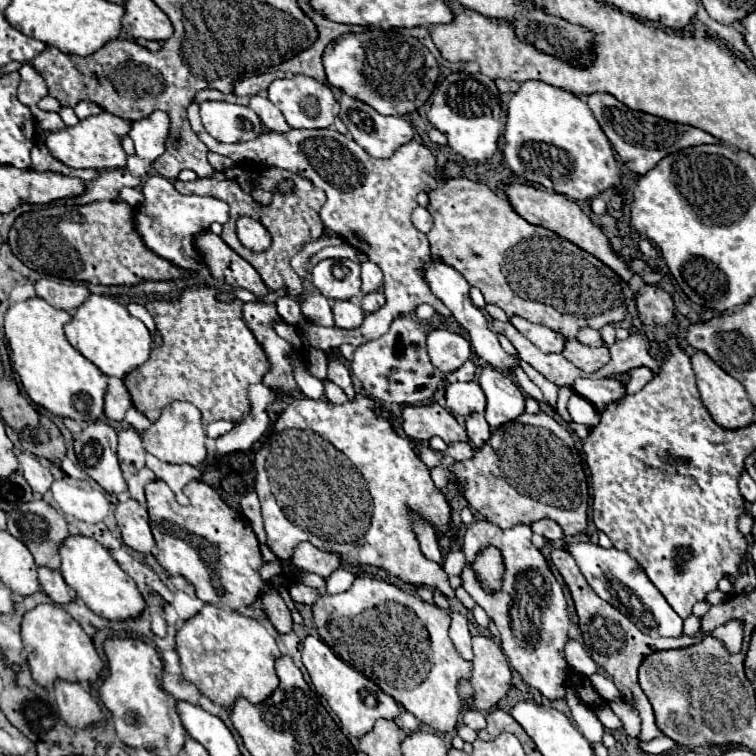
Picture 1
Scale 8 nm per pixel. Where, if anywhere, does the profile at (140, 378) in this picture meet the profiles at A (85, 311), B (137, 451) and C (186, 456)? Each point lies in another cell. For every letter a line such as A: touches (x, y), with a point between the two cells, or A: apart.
A: touches (141, 364)
B: apart
C: touches (183, 401)

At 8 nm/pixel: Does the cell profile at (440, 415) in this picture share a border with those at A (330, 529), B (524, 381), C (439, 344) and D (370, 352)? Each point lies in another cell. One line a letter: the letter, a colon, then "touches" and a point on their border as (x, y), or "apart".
A: touches (412, 438)
B: apart
C: apart
D: touches (415, 404)

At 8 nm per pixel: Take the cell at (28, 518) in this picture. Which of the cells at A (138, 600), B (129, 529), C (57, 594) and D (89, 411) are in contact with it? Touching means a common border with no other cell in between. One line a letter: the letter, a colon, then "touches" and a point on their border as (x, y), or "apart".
A: touches (58, 552)
B: apart
C: touches (50, 568)
D: apart

